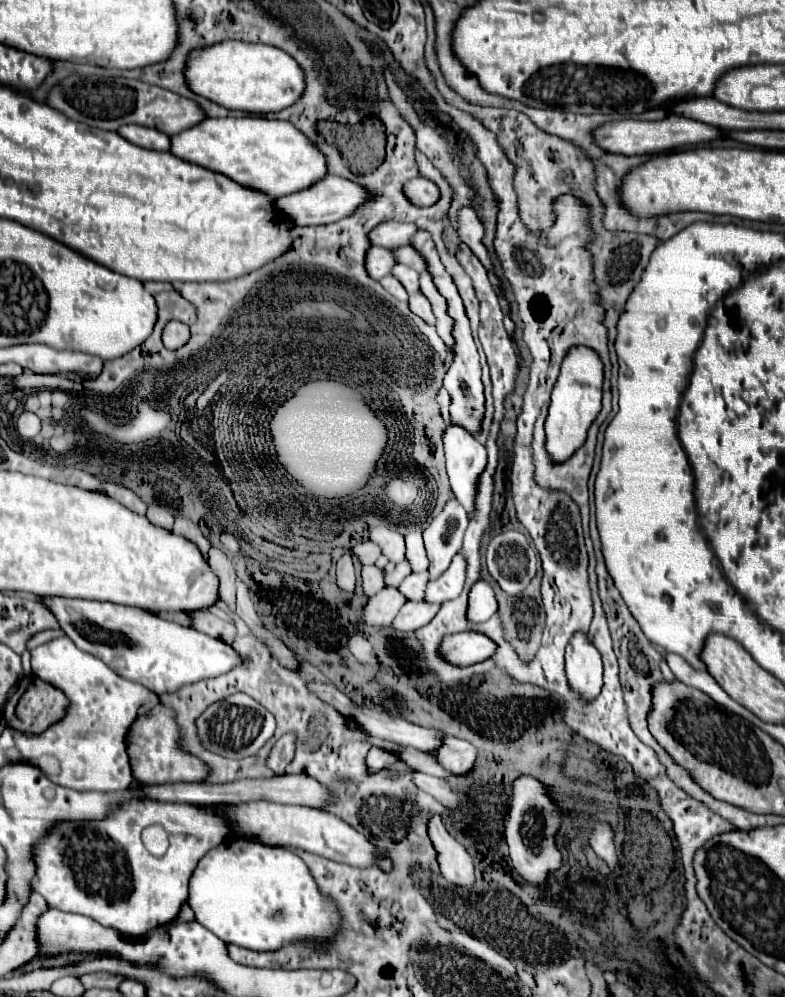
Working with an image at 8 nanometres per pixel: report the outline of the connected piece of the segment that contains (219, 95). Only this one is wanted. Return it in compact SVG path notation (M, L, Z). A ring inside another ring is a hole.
M220 41L192 51L186 59L184 79L196 95L220 107L246 113L282 111L296 103L304 91L304 73L288 53L270 45L244 41Z

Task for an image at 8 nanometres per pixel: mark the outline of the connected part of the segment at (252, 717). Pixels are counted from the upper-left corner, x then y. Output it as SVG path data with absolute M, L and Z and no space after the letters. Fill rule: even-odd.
M234 693L226 701L210 705L206 713L202 713L202 717L198 719L198 735L202 745L230 759L244 759L254 755L274 735L274 729L276 729L274 717L244 693Z

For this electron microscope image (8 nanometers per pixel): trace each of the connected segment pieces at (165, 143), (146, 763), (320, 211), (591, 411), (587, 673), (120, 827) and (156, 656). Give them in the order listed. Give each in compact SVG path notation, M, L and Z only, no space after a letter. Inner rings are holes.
M122 125L118 129L118 135L124 137L126 141L144 147L144 149L154 149L154 151L170 151L170 137L142 125Z
M158 703L154 709L138 717L130 725L128 733L128 757L132 761L132 775L138 777L140 783L204 783L210 767L180 747L180 729L176 723L174 709Z
M326 175L318 183L298 191L298 193L290 193L290 195L278 197L278 201L274 201L274 207L292 225L298 225L298 227L326 225L326 223L334 223L334 221L338 221L342 217L348 217L358 205L362 205L362 201L366 201L366 197L368 197L368 193L360 185L356 185L356 183L348 181L348 179L342 179L342 177Z
M574 347L564 363L560 377L552 391L552 403L548 409L548 417L544 423L546 431L546 453L554 465L560 465L568 461L586 441L586 431L600 413L602 407L602 361L598 361L598 355L592 349L586 347Z
M576 633L566 647L566 679L574 695L594 701L602 689L602 657L584 633Z
M132 799L110 809L110 813L100 821L60 821L58 825L52 825L46 835L32 847L36 875L30 881L30 887L32 891L40 893L52 909L86 915L104 927L112 927L130 937L140 937L152 927L166 925L174 921L174 917L178 917L180 907L188 901L188 881L192 877L192 871L212 847L220 845L224 837L228 837L228 833L228 823L218 817L212 807L170 805L150 799ZM154 823L162 825L170 839L170 847L164 857L150 855L140 839L142 829Z
M44 597L42 603L58 619L60 629L74 641L74 645L78 649L92 653L94 657L102 659L106 665L112 665L114 655L124 657L126 669L122 669L118 673L130 681L136 681L136 683L148 687L156 695L172 693L172 691L180 689L182 685L190 685L200 679L218 677L222 673L228 673L234 665L238 665L238 653L234 653L234 649L230 649L230 645L226 645L218 639L212 639L192 627L182 627L178 623L164 621L144 609L124 607L124 605L116 605L116 603L108 603L108 601L86 601L86 599L66 599L66 597Z

